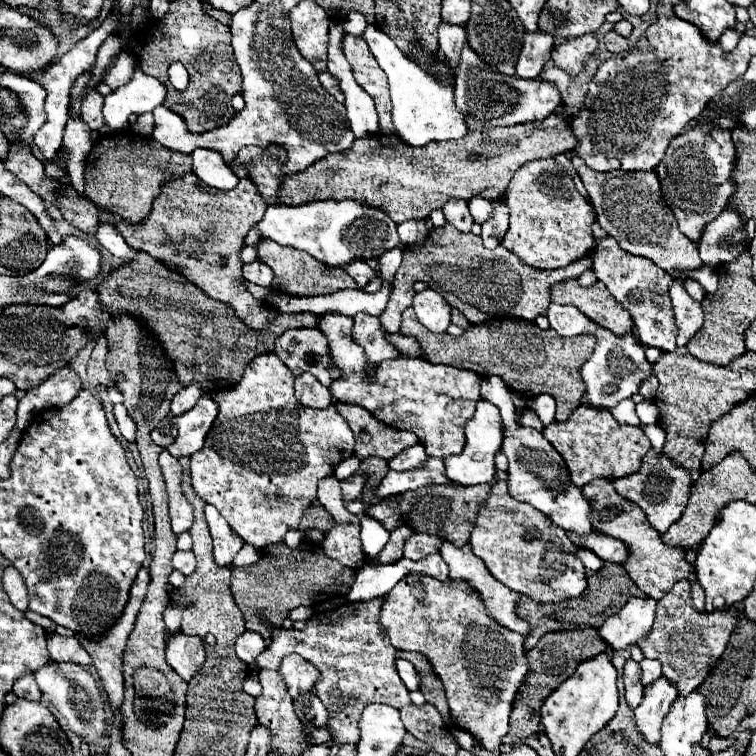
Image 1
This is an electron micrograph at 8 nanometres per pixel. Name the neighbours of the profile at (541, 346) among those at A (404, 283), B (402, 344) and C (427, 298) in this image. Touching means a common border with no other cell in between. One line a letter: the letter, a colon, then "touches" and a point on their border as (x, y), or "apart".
A: touches (503, 318)
B: touches (415, 338)
C: touches (424, 325)

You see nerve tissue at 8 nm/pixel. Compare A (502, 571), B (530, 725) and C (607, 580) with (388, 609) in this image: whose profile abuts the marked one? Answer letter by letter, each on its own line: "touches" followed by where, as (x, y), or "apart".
A: apart
B: touches (515, 695)
C: touches (523, 644)

